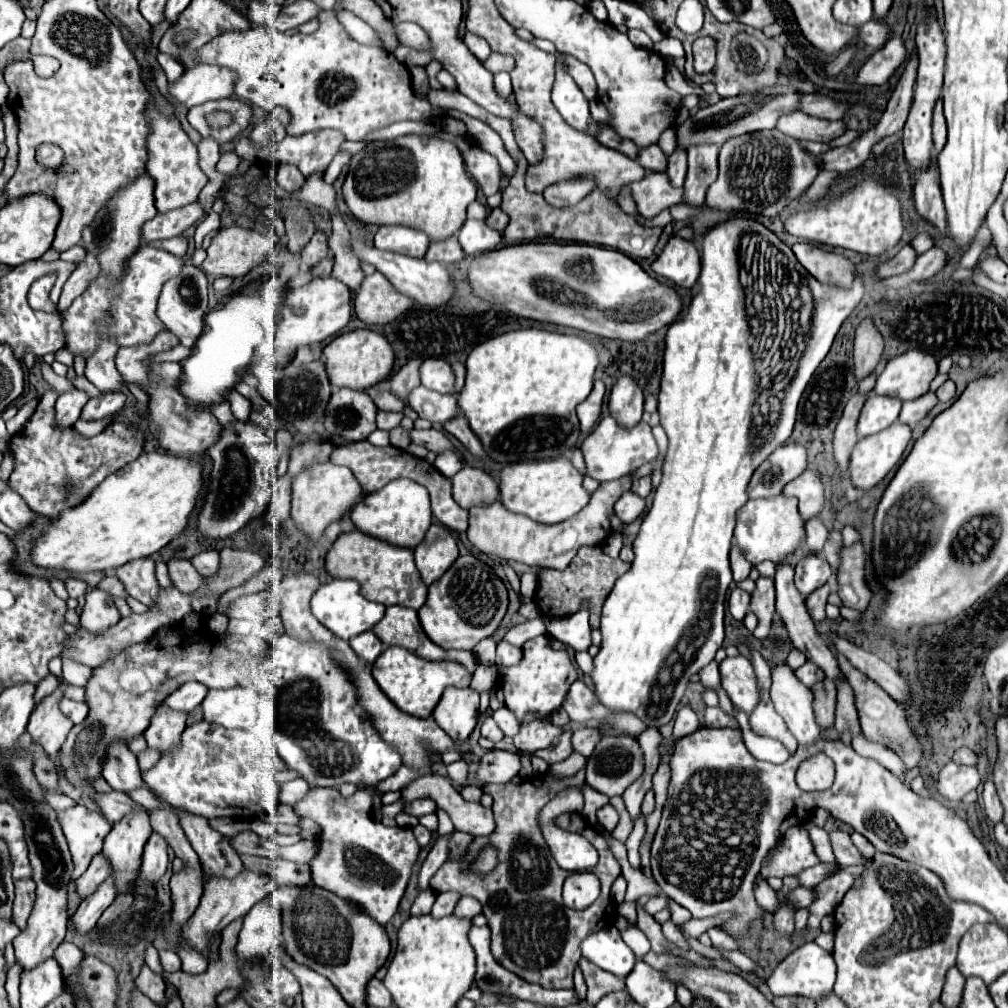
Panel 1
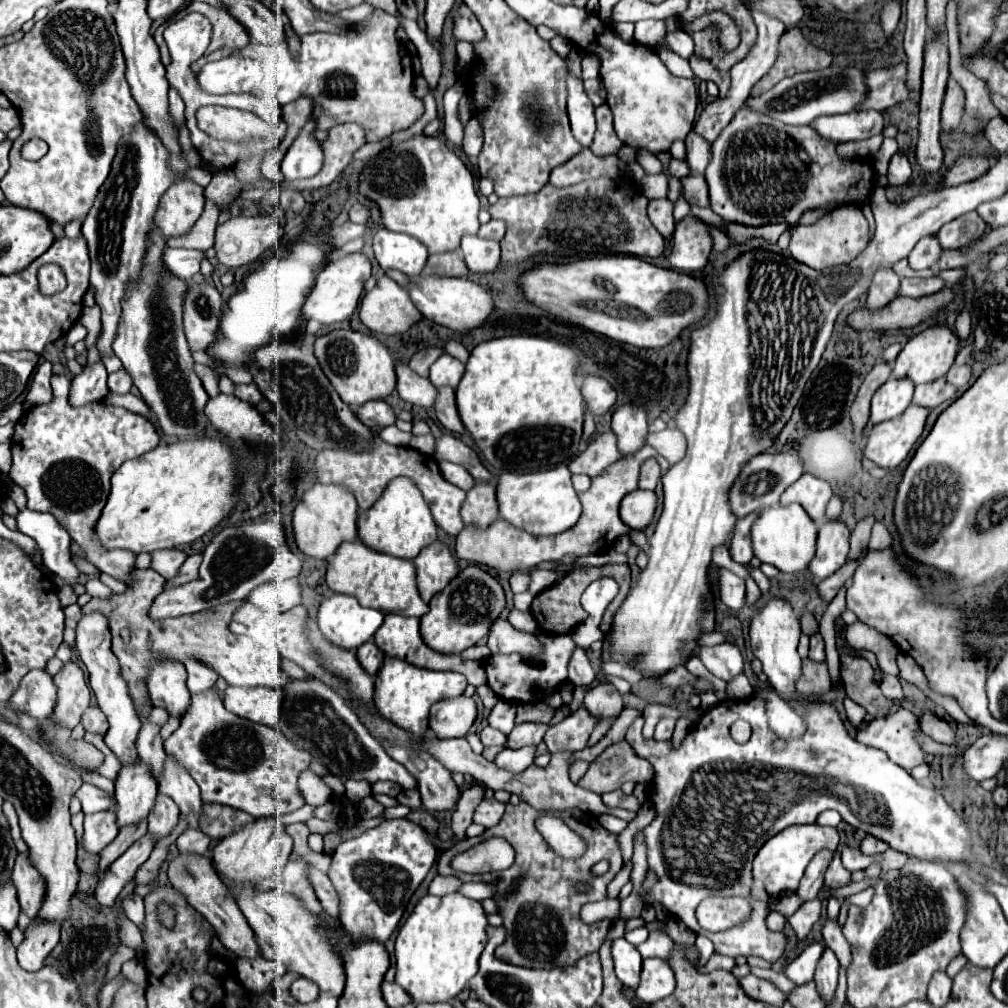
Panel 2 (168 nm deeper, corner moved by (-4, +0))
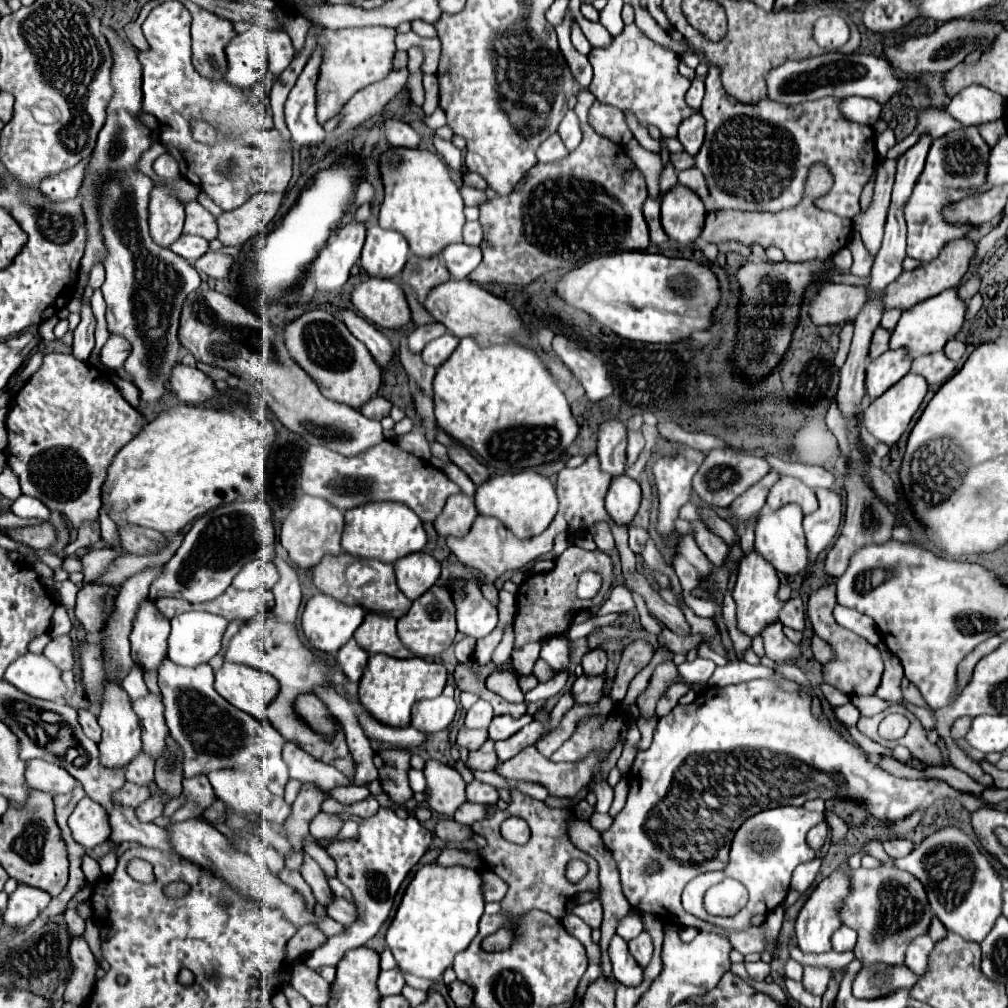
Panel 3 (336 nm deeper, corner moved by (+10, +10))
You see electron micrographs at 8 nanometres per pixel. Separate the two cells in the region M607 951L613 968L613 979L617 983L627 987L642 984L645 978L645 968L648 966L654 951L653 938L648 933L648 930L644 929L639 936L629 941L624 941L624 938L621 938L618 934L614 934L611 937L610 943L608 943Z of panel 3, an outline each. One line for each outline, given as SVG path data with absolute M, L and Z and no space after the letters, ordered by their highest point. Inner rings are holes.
M643 930L639 936L627 941L630 954L634 956L639 967L645 969L648 966L654 951L652 935L648 930Z
M618 934L611 937L607 951L613 968L613 979L624 986L633 987L642 984L645 978L645 969L639 967L629 950L624 938Z

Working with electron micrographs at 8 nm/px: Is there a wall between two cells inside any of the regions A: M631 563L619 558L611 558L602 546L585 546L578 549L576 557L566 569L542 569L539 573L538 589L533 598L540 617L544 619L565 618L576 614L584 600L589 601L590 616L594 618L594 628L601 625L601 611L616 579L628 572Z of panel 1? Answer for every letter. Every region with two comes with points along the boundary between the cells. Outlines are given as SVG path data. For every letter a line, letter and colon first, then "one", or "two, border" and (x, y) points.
A: one

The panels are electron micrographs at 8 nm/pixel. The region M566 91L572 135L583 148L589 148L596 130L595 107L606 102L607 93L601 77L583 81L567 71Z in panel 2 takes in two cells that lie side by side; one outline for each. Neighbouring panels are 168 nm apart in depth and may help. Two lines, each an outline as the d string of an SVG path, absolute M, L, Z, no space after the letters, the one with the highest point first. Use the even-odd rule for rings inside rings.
M566 75L567 113L571 131L583 148L591 146L595 130L595 107L584 88L583 80Z
M601 77L583 81L583 84L586 90L586 95L588 95L591 102L594 103L594 107L605 104L607 93L602 83Z

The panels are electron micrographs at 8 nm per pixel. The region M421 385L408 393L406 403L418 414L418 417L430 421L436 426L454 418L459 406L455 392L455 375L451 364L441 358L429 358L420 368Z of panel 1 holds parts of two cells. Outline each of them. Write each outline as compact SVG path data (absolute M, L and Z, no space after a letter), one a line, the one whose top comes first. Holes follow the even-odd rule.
M429 358L420 368L421 385L430 390L457 397L451 364L441 358Z
M423 385L417 386L408 393L406 403L417 412L418 417L436 426L454 418L459 409L457 397L440 394Z

